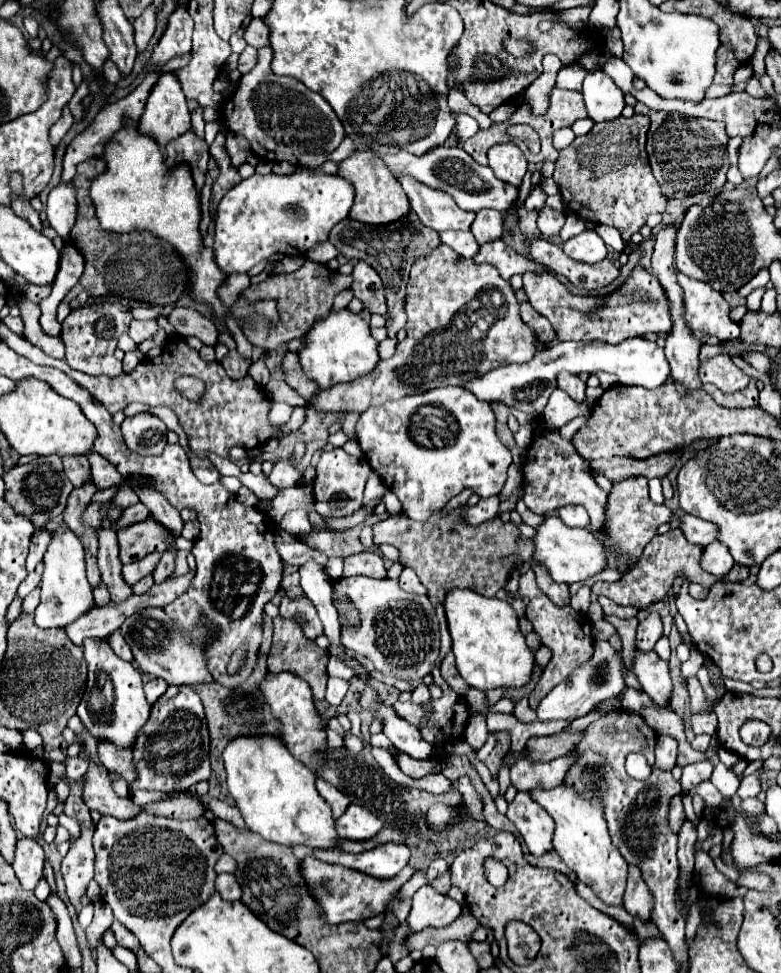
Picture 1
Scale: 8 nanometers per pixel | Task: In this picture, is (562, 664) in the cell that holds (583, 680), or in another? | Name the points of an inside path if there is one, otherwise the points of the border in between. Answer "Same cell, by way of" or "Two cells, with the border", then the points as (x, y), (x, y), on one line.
Two cells, with the border (535, 710), (548, 693), (551, 693), (562, 683), (568, 682), (568, 679), (584, 663), (589, 661), (589, 658), (593, 655), (594, 641)

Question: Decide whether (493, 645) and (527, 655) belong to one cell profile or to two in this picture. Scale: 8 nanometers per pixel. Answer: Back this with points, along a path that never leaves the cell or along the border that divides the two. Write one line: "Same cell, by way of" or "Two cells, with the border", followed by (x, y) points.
Same cell, by way of (505, 643)

